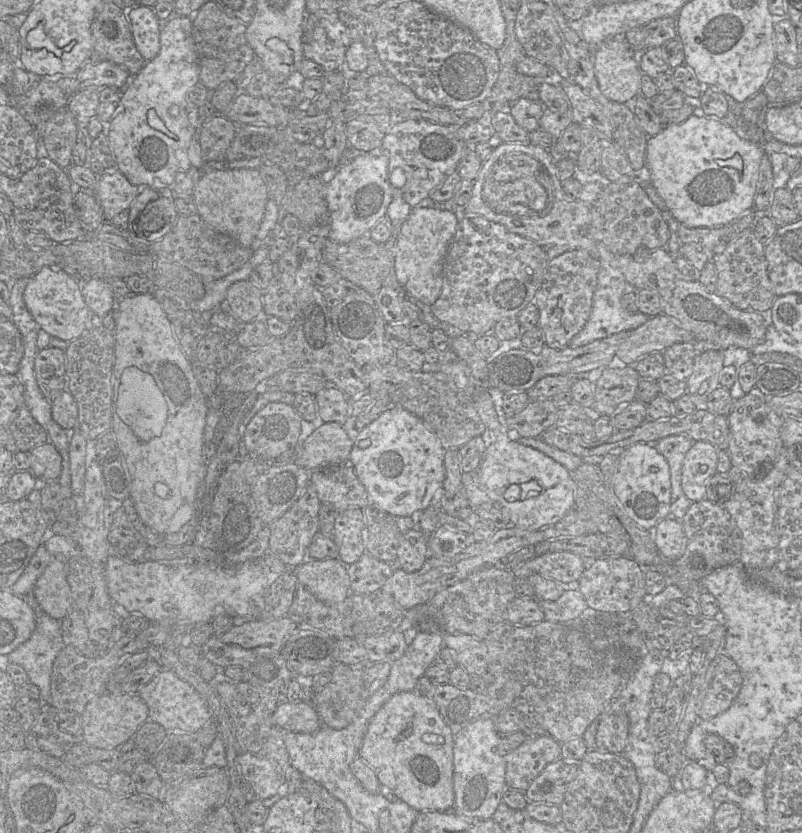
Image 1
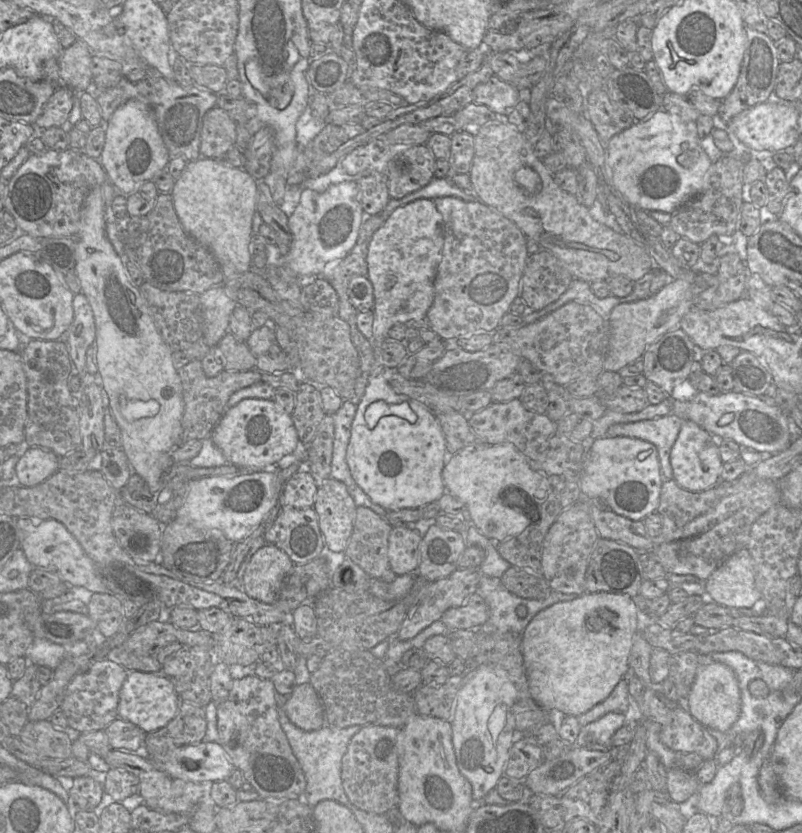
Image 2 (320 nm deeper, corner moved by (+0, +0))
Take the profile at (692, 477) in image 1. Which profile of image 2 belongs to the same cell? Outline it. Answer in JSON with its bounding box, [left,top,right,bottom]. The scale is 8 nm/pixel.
[670,419,723,492]

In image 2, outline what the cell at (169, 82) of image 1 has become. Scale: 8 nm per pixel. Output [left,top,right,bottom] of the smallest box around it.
[99,99,169,194]

